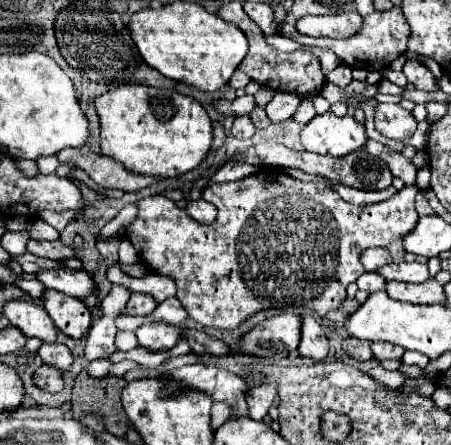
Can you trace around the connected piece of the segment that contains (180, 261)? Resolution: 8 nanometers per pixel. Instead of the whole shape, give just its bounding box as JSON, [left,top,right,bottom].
[126,140,418,330]

